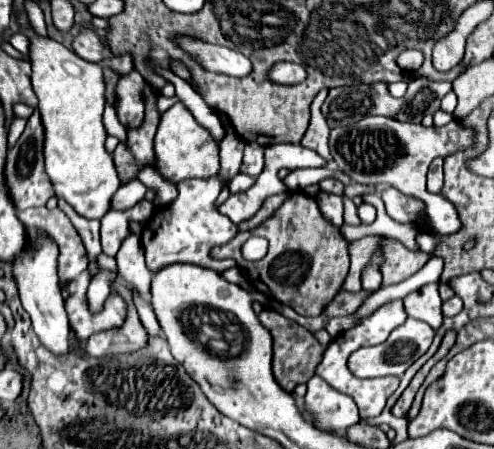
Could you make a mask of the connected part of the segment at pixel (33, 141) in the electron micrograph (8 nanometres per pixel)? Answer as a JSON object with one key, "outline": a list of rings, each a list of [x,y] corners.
{"outline":[[[34,111],[26,123],[24,133],[16,141],[16,145],[8,151],[4,163],[4,183],[8,195],[18,211],[28,207],[44,207],[46,201],[52,197],[50,181],[46,181],[46,173],[42,173],[42,123],[38,111]]]}

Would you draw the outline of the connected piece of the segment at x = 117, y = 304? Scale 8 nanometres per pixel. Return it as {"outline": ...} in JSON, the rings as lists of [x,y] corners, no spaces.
{"outline":[[[112,293],[104,305],[104,329],[112,329],[112,327],[122,325],[124,317],[126,317],[124,301],[116,293]]]}

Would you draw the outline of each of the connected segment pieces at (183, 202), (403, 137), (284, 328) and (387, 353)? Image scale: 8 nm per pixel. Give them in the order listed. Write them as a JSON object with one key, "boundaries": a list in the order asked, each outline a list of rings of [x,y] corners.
{"boundaries":[[[[226,133],[226,137],[220,143],[220,171],[216,177],[208,179],[186,179],[178,183],[178,197],[168,207],[158,207],[154,215],[148,219],[148,223],[142,229],[142,245],[146,251],[146,265],[152,273],[174,265],[174,263],[192,263],[198,267],[208,267],[214,271],[224,271],[230,267],[236,267],[234,259],[214,259],[210,257],[210,251],[214,247],[226,245],[236,233],[238,227],[220,215],[214,209],[214,201],[224,189],[226,181],[236,177],[240,173],[242,165],[242,151],[246,141],[238,137],[236,133]]],[[[364,117],[354,125],[338,127],[330,131],[330,153],[340,171],[344,171],[352,181],[364,185],[390,185],[404,195],[418,197],[426,203],[426,213],[430,217],[432,229],[440,235],[448,235],[460,229],[458,213],[444,197],[428,193],[426,171],[434,157],[446,157],[462,145],[470,145],[470,133],[450,121],[444,127],[424,127],[416,123],[406,123],[390,117]]],[[[264,309],[258,315],[258,319],[272,333],[272,339],[274,339],[274,361],[272,361],[274,377],[282,389],[292,393],[298,383],[308,383],[308,379],[314,375],[314,365],[318,365],[318,361],[322,359],[324,347],[316,341],[316,337],[310,331],[306,331],[298,323],[274,313],[272,309]]],[[[408,317],[404,321],[404,325],[394,329],[390,333],[390,337],[384,343],[380,343],[378,347],[364,347],[364,349],[358,349],[356,353],[352,353],[350,359],[348,359],[348,369],[360,379],[384,377],[384,375],[400,377],[418,357],[422,357],[428,351],[432,337],[434,337],[434,329],[430,325],[426,325],[424,321]]]]}

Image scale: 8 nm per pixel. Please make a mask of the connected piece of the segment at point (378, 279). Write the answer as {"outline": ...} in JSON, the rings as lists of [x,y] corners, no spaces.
{"outline":[[[376,255],[374,261],[372,261],[372,265],[362,273],[362,287],[364,287],[366,291],[370,291],[370,293],[374,293],[374,291],[378,291],[378,289],[382,287],[382,275],[380,275],[380,271],[378,271],[380,261],[382,261],[382,259]]]}

